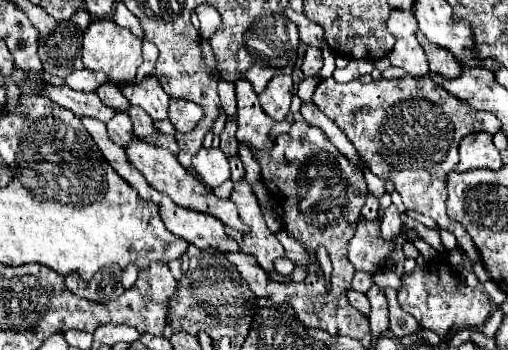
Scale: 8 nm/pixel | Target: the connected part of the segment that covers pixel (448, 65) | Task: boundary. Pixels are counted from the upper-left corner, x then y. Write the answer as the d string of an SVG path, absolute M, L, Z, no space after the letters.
M417 32L417 40L423 46L425 54L427 54L427 62L429 62L429 70L433 74L439 74L441 78L457 78L461 76L461 66L457 66L453 54L449 54L449 50L441 50L441 46L429 42L421 32Z

